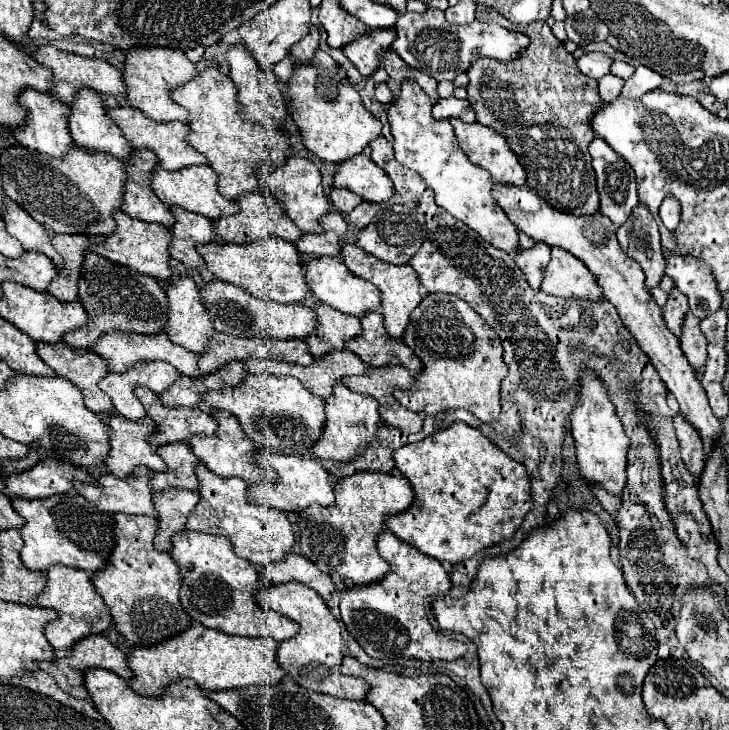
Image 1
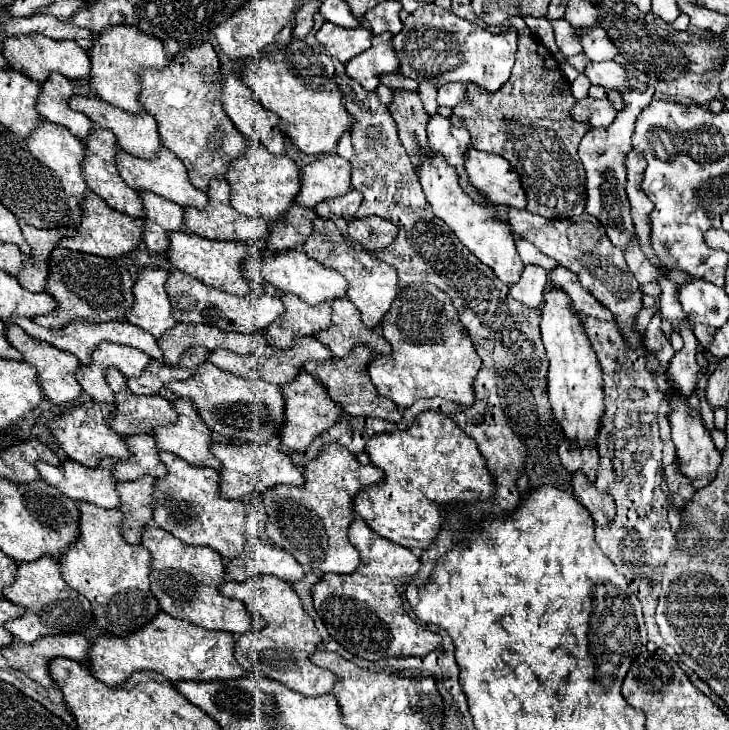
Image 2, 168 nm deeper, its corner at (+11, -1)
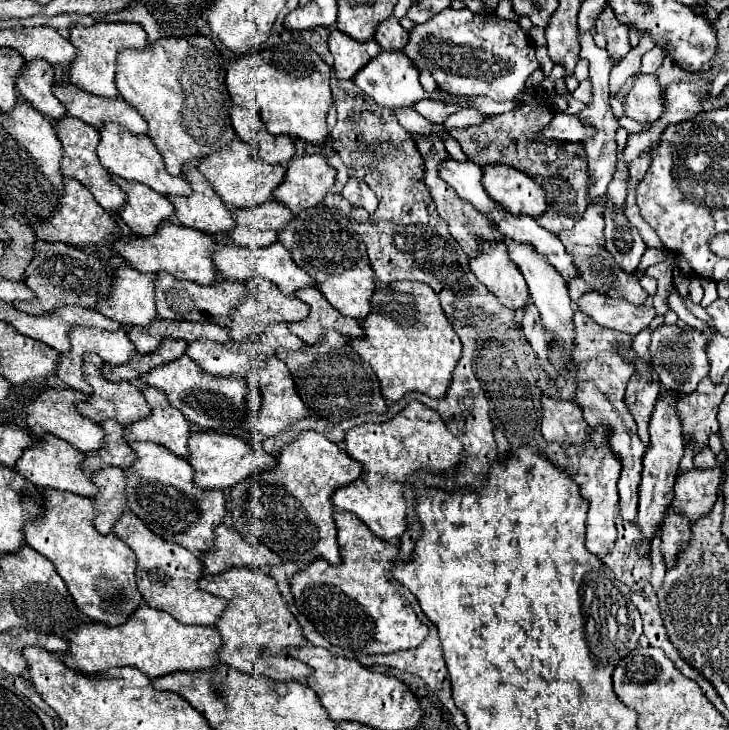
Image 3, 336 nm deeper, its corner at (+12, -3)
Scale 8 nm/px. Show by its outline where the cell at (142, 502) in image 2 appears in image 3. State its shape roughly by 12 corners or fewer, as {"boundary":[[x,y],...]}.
{"boundary":[[100,468],[90,478],[98,486],[92,526],[110,534],[128,510],[126,476],[120,468]]}

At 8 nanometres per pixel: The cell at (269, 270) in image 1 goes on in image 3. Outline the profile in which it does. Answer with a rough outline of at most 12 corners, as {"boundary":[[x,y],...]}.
{"boundary":[[162,222],[112,248],[140,272],[218,282],[214,238]]}

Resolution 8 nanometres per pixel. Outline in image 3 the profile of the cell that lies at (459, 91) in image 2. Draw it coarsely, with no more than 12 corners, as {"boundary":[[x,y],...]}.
{"boundary":[[472,98],[476,110],[484,114],[504,114],[518,104],[496,102],[492,98]]}

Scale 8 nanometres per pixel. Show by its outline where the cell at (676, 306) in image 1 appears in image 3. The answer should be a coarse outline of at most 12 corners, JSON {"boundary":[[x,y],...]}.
{"boundary":[[630,378],[624,404],[646,448],[660,382]]}

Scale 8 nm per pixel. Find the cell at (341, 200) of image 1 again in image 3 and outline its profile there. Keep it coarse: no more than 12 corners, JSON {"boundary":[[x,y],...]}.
{"boundary":[[350,178],[342,196],[370,214],[378,198],[362,178]]}

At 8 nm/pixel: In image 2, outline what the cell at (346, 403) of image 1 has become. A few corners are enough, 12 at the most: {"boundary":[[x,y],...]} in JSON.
{"boundary":[[305,370],[283,384],[281,440],[307,450],[345,414]]}

